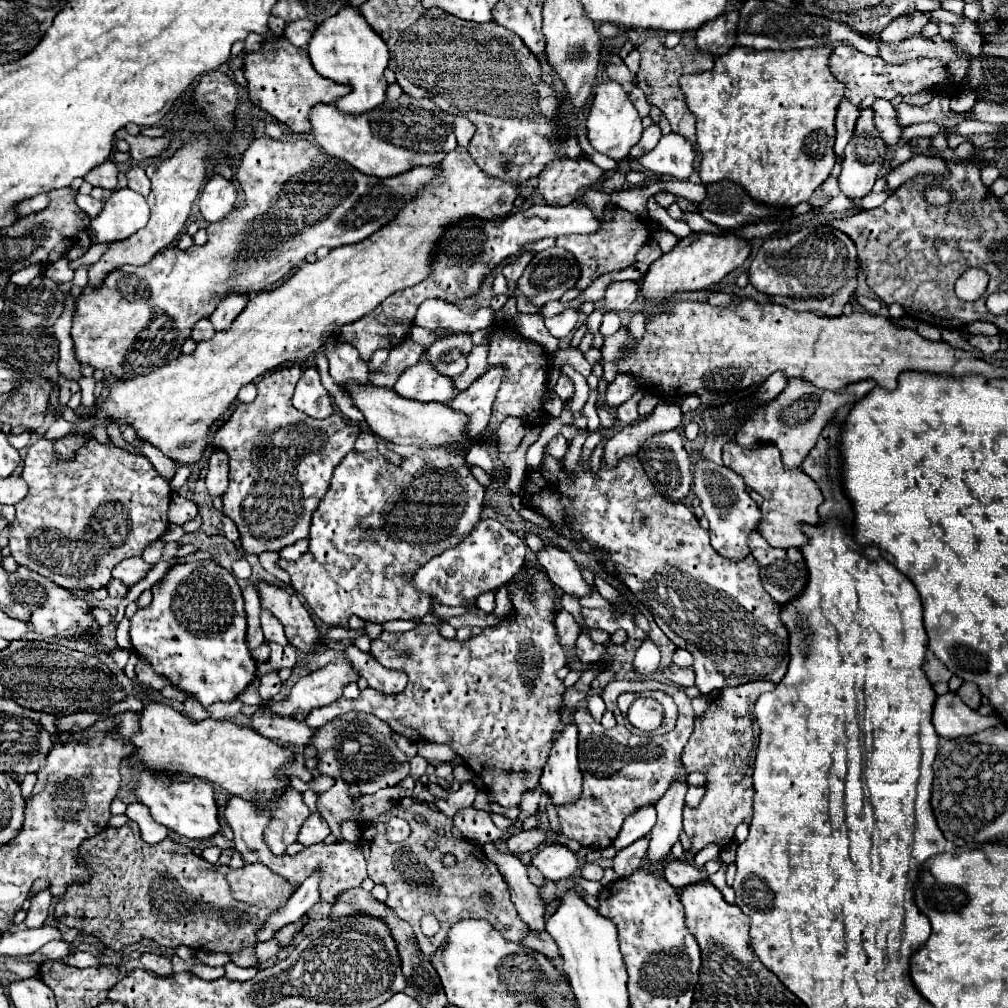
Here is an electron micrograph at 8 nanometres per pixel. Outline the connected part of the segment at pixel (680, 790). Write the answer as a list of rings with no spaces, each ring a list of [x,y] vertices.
[[[677,776],[671,784],[671,788],[663,794],[663,800],[655,804],[657,808],[657,824],[653,826],[649,834],[649,860],[653,866],[663,864],[665,858],[671,854],[671,846],[679,840],[681,832],[681,810],[685,806],[685,794],[687,794],[687,782],[683,776]]]

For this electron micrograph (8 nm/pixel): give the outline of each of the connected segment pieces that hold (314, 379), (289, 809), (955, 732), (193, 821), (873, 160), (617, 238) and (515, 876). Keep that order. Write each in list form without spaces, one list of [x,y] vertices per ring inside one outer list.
[[[307,368],[303,372],[303,376],[295,388],[295,394],[293,394],[293,406],[297,410],[305,412],[307,416],[319,418],[319,420],[333,414],[331,396],[323,388],[317,368]]]
[[[287,786],[287,792],[279,796],[275,804],[275,812],[271,816],[271,822],[267,824],[263,838],[269,846],[269,850],[275,856],[285,854],[285,848],[297,840],[297,834],[301,830],[301,824],[309,818],[309,808],[303,802],[301,792]]]
[[[947,692],[937,696],[933,706],[933,726],[939,736],[943,738],[957,738],[969,736],[999,724],[997,716],[981,716],[979,712],[971,710],[955,692]]]
[[[141,770],[135,794],[137,794],[139,802],[143,802],[151,810],[151,816],[159,824],[167,826],[169,830],[173,830],[185,838],[191,838],[191,840],[213,838],[221,830],[219,820],[217,820],[217,802],[213,798],[213,790],[207,782],[203,782],[199,778],[171,784],[171,780],[165,776],[157,776],[153,772]]]
[[[859,106],[859,120],[855,124],[855,136],[849,140],[849,144],[845,148],[843,170],[839,176],[839,188],[847,198],[855,200],[855,198],[863,198],[871,192],[871,188],[877,180],[877,172],[885,160],[885,152],[887,152],[887,146],[875,128],[873,108],[871,106]]]
[[[609,206],[605,212],[607,212],[607,222],[595,234],[571,234],[571,236],[557,238],[557,246],[563,246],[569,252],[573,252],[577,262],[579,262],[581,278],[575,286],[577,290],[585,290],[595,278],[599,278],[603,274],[609,274],[615,270],[625,270],[627,266],[631,266],[635,262],[637,252],[651,238],[649,220],[645,220],[641,216],[633,216],[633,214],[629,214],[617,206]]]
[[[493,842],[485,844],[483,852],[499,868],[505,882],[509,884],[511,900],[513,900],[521,920],[529,926],[529,930],[543,930],[547,904],[541,900],[539,888],[535,888],[535,884],[529,882],[527,868],[521,864],[521,860],[515,858],[513,854],[499,852]]]

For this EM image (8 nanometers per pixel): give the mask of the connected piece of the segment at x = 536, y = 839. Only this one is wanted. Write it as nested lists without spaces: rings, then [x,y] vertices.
[[[533,828],[533,830],[523,830],[519,834],[511,834],[507,838],[507,848],[513,852],[513,854],[519,854],[519,852],[531,852],[535,848],[539,848],[543,842],[547,840],[547,834],[545,830],[539,830],[539,828]]]

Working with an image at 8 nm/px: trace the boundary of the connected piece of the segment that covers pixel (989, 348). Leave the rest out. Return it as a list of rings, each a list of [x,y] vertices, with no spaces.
[[[969,336],[969,342],[979,348],[983,354],[993,354],[999,350],[999,336]]]

